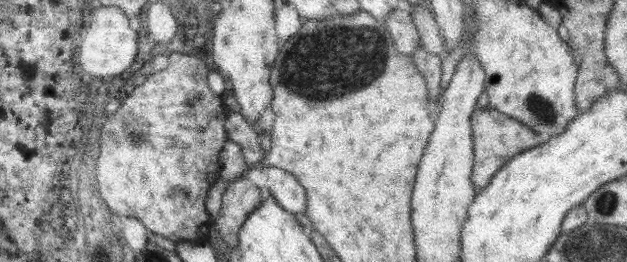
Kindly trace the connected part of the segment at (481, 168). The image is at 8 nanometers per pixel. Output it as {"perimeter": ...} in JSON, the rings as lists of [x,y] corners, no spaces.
{"perimeter":[[[490,106],[483,109],[476,108],[471,114],[471,125],[475,156],[471,179],[474,186],[482,189],[488,186],[494,174],[513,156],[534,148],[544,141],[543,137],[530,127]]]}

